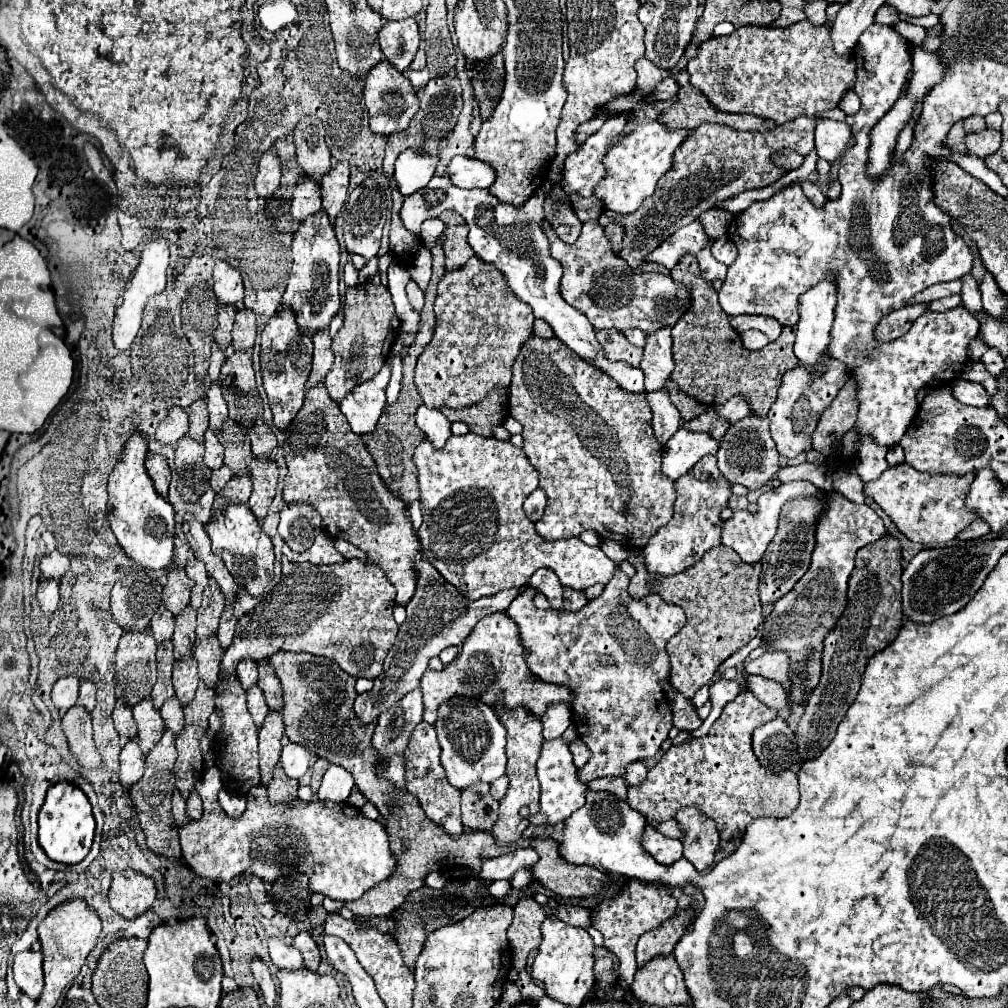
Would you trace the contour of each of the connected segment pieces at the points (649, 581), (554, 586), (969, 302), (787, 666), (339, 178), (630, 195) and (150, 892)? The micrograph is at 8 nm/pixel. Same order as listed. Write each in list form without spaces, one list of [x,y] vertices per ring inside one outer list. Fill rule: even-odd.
[[[715,546],[711,548],[695,566],[687,568],[685,572],[673,574],[673,576],[651,576],[649,570],[645,568],[645,558],[643,558],[643,550],[629,550],[627,560],[635,566],[635,576],[631,578],[629,584],[629,594],[635,598],[645,598],[649,594],[659,594],[665,602],[677,604],[679,608],[683,608],[687,622],[685,626],[673,636],[673,640],[667,642],[667,654],[671,660],[671,674],[669,674],[669,682],[673,684],[673,688],[677,692],[681,692],[685,698],[693,698],[693,694],[703,686],[709,684],[713,674],[717,672],[719,664],[723,660],[727,660],[731,654],[735,654],[737,650],[741,650],[749,640],[753,640],[759,632],[759,626],[763,624],[763,616],[761,616],[761,602],[757,596],[757,584],[759,584],[759,574],[761,574],[761,562],[757,564],[745,564],[737,552],[733,552],[731,548]]]
[[[539,568],[531,576],[529,586],[537,588],[541,594],[545,594],[551,602],[551,608],[561,610],[561,582],[557,580],[557,574],[553,574],[549,568]]]
[[[967,274],[967,276],[961,278],[961,282],[963,282],[963,306],[971,314],[983,312],[981,310],[981,292],[979,292],[979,286],[977,286],[975,278],[971,274]]]
[[[765,652],[757,660],[747,660],[745,672],[775,680],[779,684],[789,684],[789,672],[793,672],[793,662],[785,652]]]
[[[337,162],[333,164],[331,172],[325,174],[321,180],[323,210],[331,222],[335,222],[339,210],[347,200],[347,188],[349,188],[349,164]]]
[[[661,122],[637,126],[607,152],[605,156],[607,178],[599,182],[599,186],[595,188],[595,196],[603,202],[607,210],[613,210],[619,214],[635,212],[641,206],[641,202],[653,194],[659,178],[673,166],[673,152],[691,134],[693,130],[669,128],[667,124],[661,124]]]
[[[123,870],[113,874],[109,902],[117,914],[121,914],[125,920],[133,920],[151,910],[155,892],[157,890],[151,878],[133,870]]]

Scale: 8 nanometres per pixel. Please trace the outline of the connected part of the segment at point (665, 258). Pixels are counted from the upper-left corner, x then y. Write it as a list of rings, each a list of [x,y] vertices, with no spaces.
[[[695,220],[693,224],[687,224],[687,226],[679,228],[659,248],[655,248],[645,260],[657,262],[657,264],[667,266],[671,270],[675,264],[679,264],[681,256],[685,256],[685,254],[697,256],[709,244],[709,240],[711,238],[707,236],[703,224],[699,220]]]

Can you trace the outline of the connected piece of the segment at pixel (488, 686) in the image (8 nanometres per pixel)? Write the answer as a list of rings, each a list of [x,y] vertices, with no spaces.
[[[495,612],[493,616],[485,616],[465,638],[459,656],[451,664],[447,664],[439,672],[427,670],[423,674],[423,720],[435,724],[441,702],[451,700],[453,696],[479,698],[481,702],[491,704],[491,708],[495,708],[495,702],[499,700],[499,696],[503,696],[503,706],[507,710],[521,706],[539,720],[545,716],[545,708],[549,708],[549,704],[573,704],[573,692],[569,692],[569,688],[561,684],[545,684],[541,682],[541,678],[529,672],[527,656],[529,652],[521,648],[521,640],[517,636],[517,624],[511,616],[507,616],[507,612]]]

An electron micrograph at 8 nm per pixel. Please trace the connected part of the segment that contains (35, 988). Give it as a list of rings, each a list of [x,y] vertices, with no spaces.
[[[21,952],[13,960],[13,974],[15,982],[29,998],[37,1000],[43,992],[43,970],[41,970],[41,952]]]

